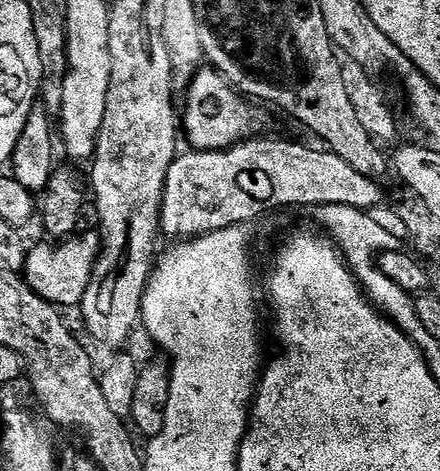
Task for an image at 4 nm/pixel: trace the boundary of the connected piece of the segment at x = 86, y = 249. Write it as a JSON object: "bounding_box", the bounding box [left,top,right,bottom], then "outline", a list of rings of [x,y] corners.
{"bounding_box":[24,230,100,309],"outline":[[[82,230],[64,240],[46,243],[50,244],[38,244],[26,253],[24,269],[26,285],[40,298],[44,298],[59,309],[77,309],[88,290],[88,282],[92,282],[92,274],[100,251],[99,233]]]}

